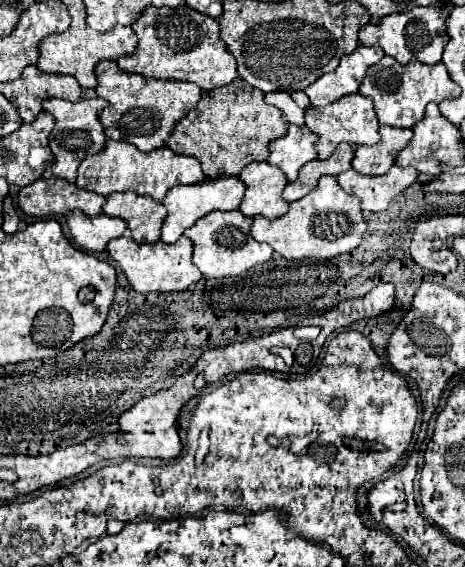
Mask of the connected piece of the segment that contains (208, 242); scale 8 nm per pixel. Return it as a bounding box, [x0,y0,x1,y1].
[183,211,273,279]

